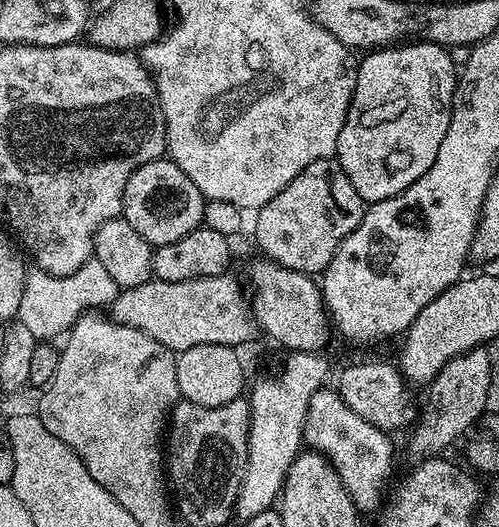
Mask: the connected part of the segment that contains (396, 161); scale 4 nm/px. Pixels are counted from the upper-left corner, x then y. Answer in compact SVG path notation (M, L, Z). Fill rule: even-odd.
M419 43L369 51L356 69L356 89L334 159L366 202L390 198L422 178L446 138L458 68L448 57L449 49Z

